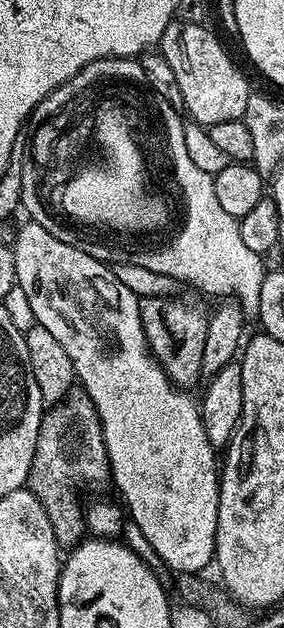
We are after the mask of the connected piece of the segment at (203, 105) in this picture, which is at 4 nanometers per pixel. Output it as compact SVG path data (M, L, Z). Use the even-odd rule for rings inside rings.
M175 18L170 25L166 25L164 36L158 44L170 69L174 69L174 81L184 102L183 110L186 115L188 111L187 118L192 118L192 123L196 125L204 119L243 120L250 94L248 79L236 68L235 61L220 44L219 37L206 28L204 23L191 23Z

